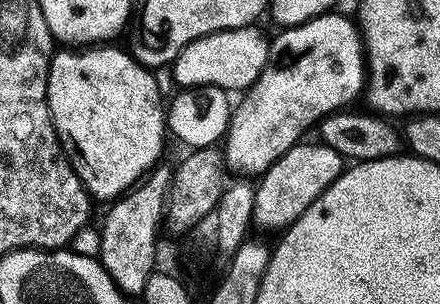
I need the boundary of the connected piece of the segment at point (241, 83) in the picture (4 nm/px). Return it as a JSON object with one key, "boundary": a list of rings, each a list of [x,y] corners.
{"boundary":[[[253,26],[222,31],[192,42],[172,66],[178,88],[218,87],[226,93],[247,93],[256,85],[269,64],[271,41],[260,28]]]}

